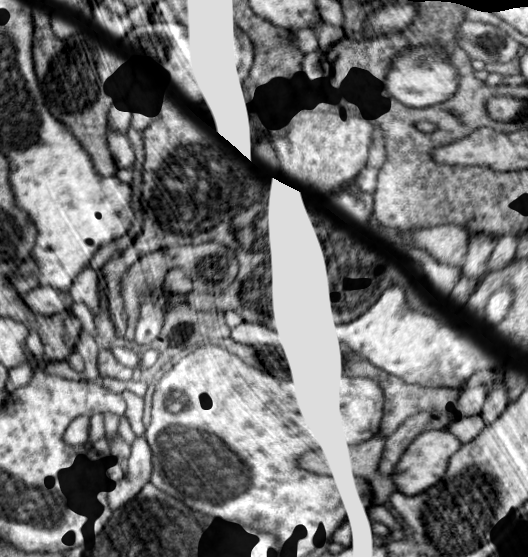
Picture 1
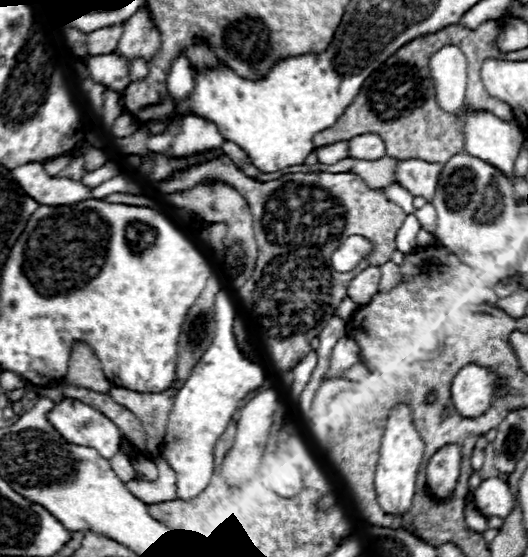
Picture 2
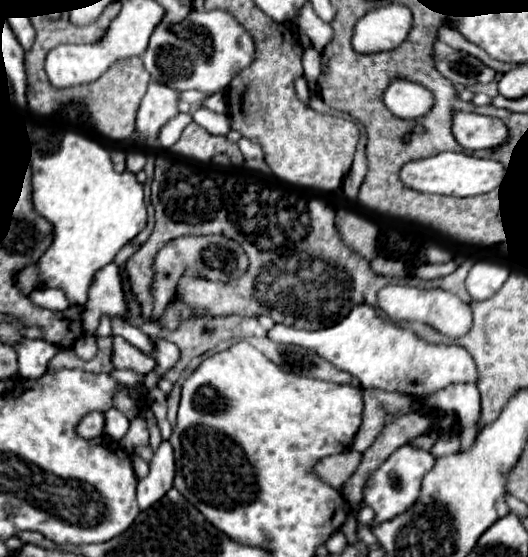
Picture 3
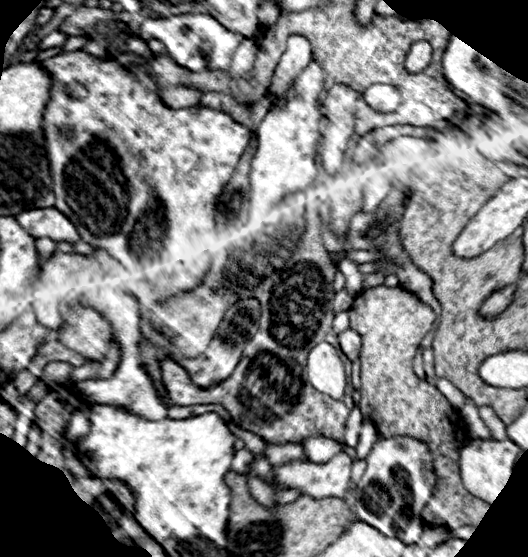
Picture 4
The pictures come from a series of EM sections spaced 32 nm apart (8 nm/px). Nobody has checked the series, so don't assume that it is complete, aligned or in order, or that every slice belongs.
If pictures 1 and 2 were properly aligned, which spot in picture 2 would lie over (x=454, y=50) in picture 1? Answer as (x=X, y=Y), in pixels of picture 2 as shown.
(x=506, y=412)

